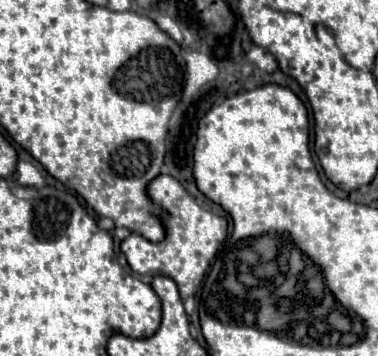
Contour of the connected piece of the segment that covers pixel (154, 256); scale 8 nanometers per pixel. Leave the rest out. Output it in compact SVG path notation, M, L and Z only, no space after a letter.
M160 174L154 178L148 186L148 196L154 204L158 204L168 214L164 216L166 226L166 238L162 242L150 242L140 234L130 234L122 244L120 250L126 254L130 268L136 274L150 274L150 276L168 276L178 284L182 300L196 294L196 288L200 286L210 260L214 258L218 246L224 242L228 234L228 222L226 218L204 210L196 204L196 200L184 190L184 186L166 174Z

